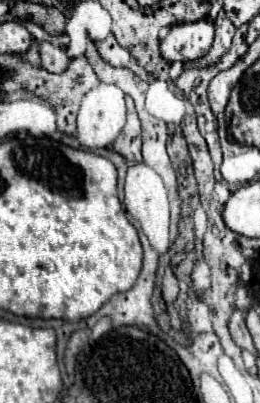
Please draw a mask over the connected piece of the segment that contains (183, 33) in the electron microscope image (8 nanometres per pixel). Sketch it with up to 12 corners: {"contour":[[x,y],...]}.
{"contour":[[174,23],[160,43],[166,61],[208,53],[214,23]]}

